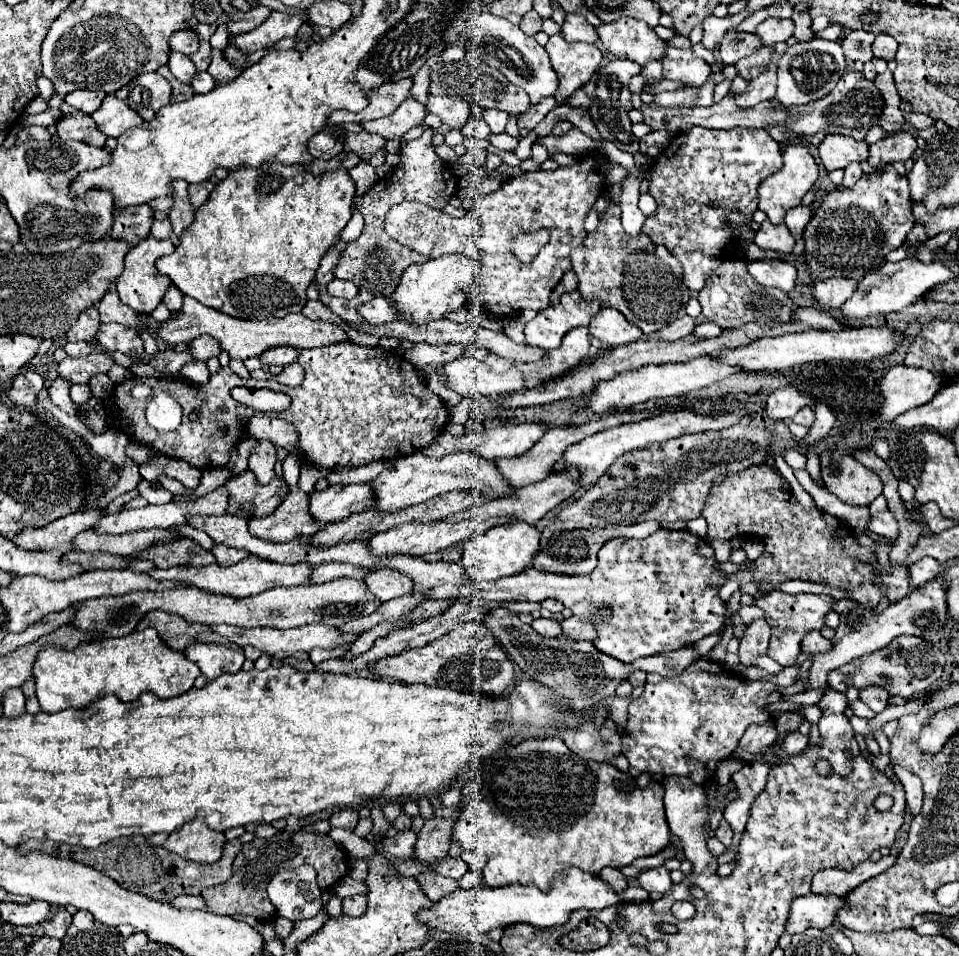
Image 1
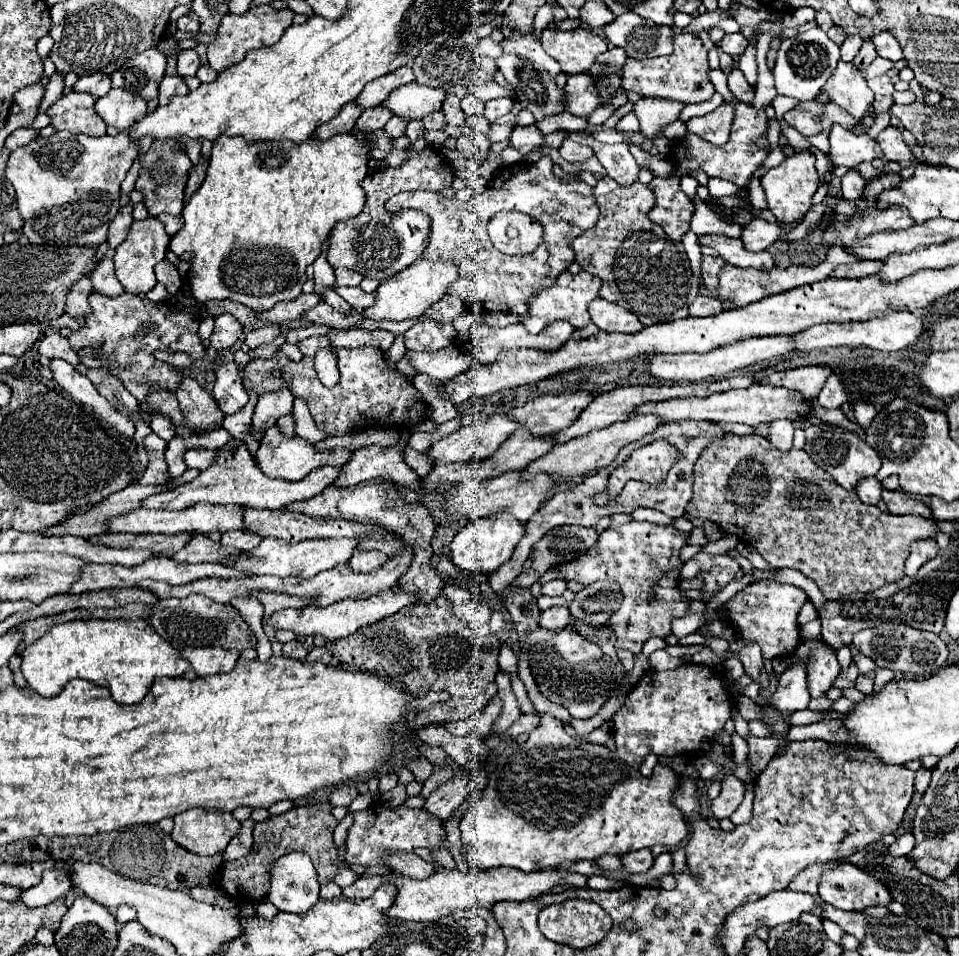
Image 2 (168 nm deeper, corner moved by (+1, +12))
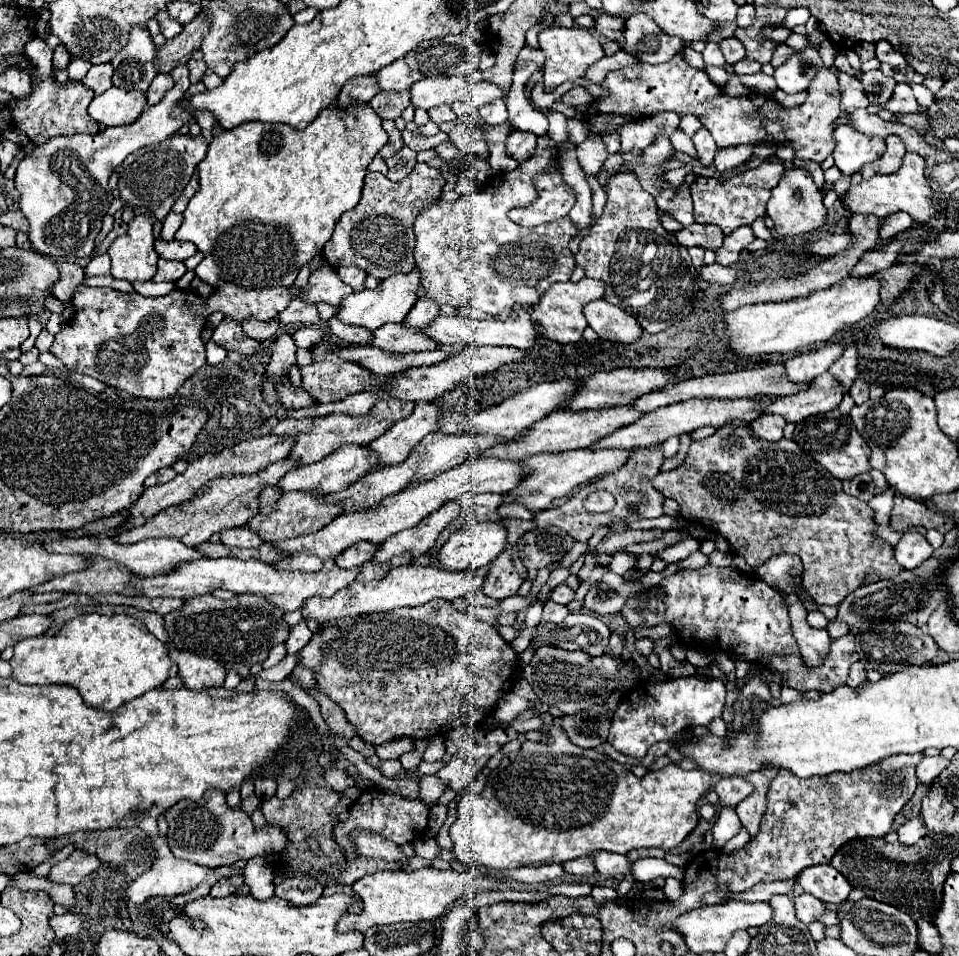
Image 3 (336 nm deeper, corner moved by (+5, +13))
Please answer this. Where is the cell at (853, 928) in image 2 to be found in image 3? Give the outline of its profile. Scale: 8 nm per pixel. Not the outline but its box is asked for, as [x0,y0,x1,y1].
[795,893,825,923]

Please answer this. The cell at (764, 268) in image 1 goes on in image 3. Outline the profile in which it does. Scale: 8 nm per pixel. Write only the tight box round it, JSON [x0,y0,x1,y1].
[675,223,723,251]

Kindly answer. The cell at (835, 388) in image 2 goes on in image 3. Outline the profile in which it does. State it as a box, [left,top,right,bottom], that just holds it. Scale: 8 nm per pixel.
[829,347,857,393]

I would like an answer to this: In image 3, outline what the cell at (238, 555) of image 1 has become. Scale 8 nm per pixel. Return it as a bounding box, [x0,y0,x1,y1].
[221,527,263,547]

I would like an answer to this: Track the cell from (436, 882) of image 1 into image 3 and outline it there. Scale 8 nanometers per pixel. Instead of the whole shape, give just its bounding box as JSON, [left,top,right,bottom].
[353,833,407,863]

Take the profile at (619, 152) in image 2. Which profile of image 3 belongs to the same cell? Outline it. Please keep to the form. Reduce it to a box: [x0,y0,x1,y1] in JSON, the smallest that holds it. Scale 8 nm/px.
[547,112,569,145]

